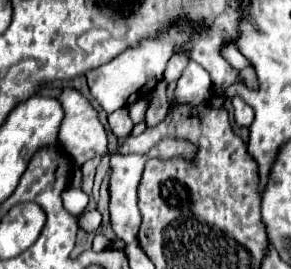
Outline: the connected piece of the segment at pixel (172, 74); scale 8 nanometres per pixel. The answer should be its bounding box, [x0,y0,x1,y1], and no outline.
[165,54,189,82]

